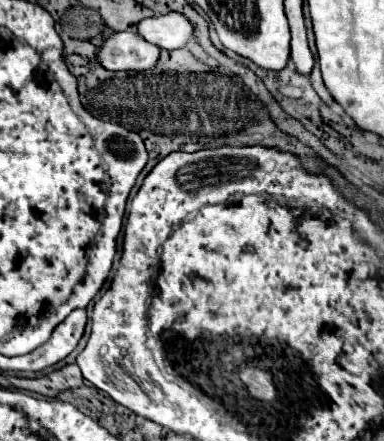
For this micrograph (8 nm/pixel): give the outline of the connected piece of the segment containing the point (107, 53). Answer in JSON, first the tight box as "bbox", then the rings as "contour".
{"bbox":[97,32,161,72],"contour":[[[117,32],[99,46],[97,58],[107,70],[143,72],[159,62],[159,54],[161,48],[147,44],[137,32]]]}

